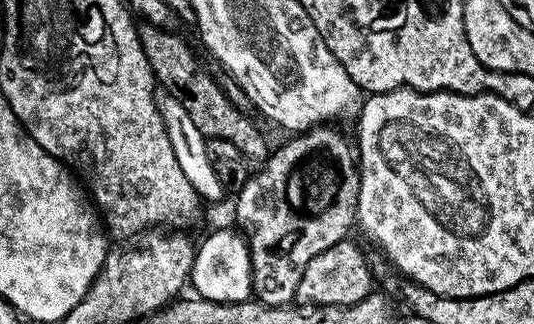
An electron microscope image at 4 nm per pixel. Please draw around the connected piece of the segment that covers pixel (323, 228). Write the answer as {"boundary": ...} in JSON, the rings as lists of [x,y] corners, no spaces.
{"boundary":[[[334,126],[307,128],[271,151],[265,164],[247,179],[237,194],[237,227],[250,248],[252,296],[259,304],[289,305],[294,300],[304,266],[328,246],[347,239],[358,215],[360,165],[355,149]]]}

